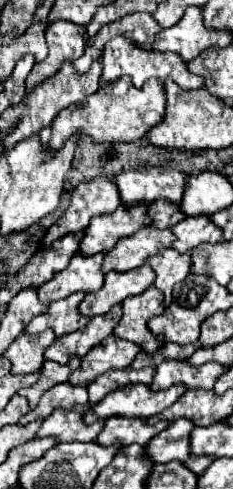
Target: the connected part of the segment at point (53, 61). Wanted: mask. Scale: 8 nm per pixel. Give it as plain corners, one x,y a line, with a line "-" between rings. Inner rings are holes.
50,22
46,30
46,42
48,42
48,56
42,62
36,62
26,78
26,90
30,92
36,88
42,80
52,76
62,62
70,60
74,62
84,54
84,42
86,42
86,26
78,26
74,22

